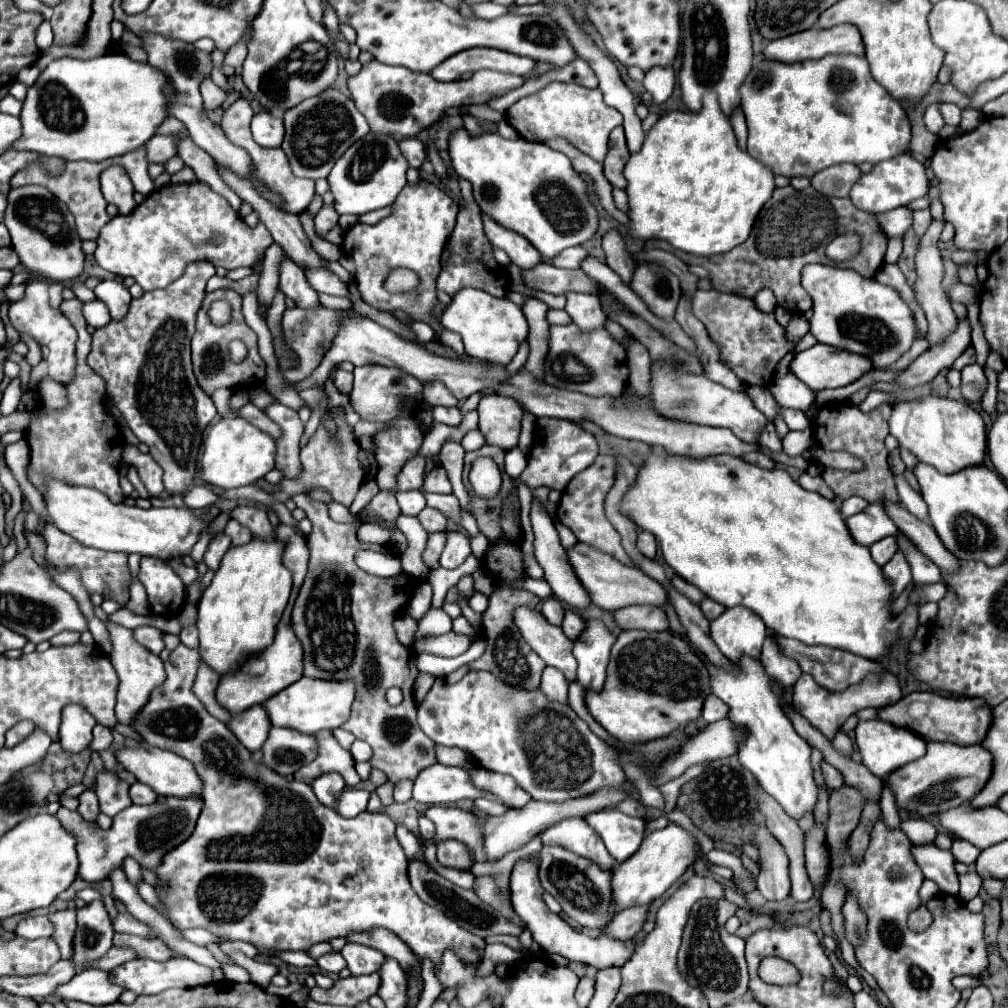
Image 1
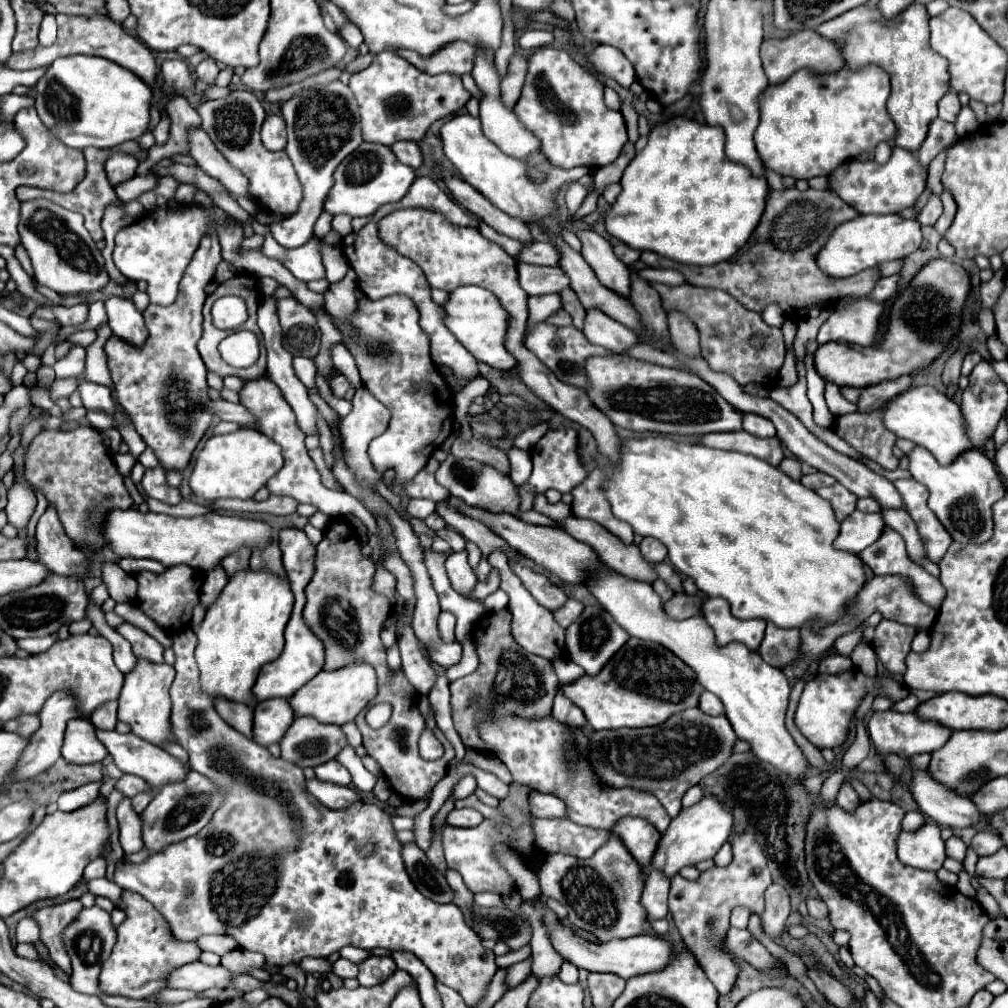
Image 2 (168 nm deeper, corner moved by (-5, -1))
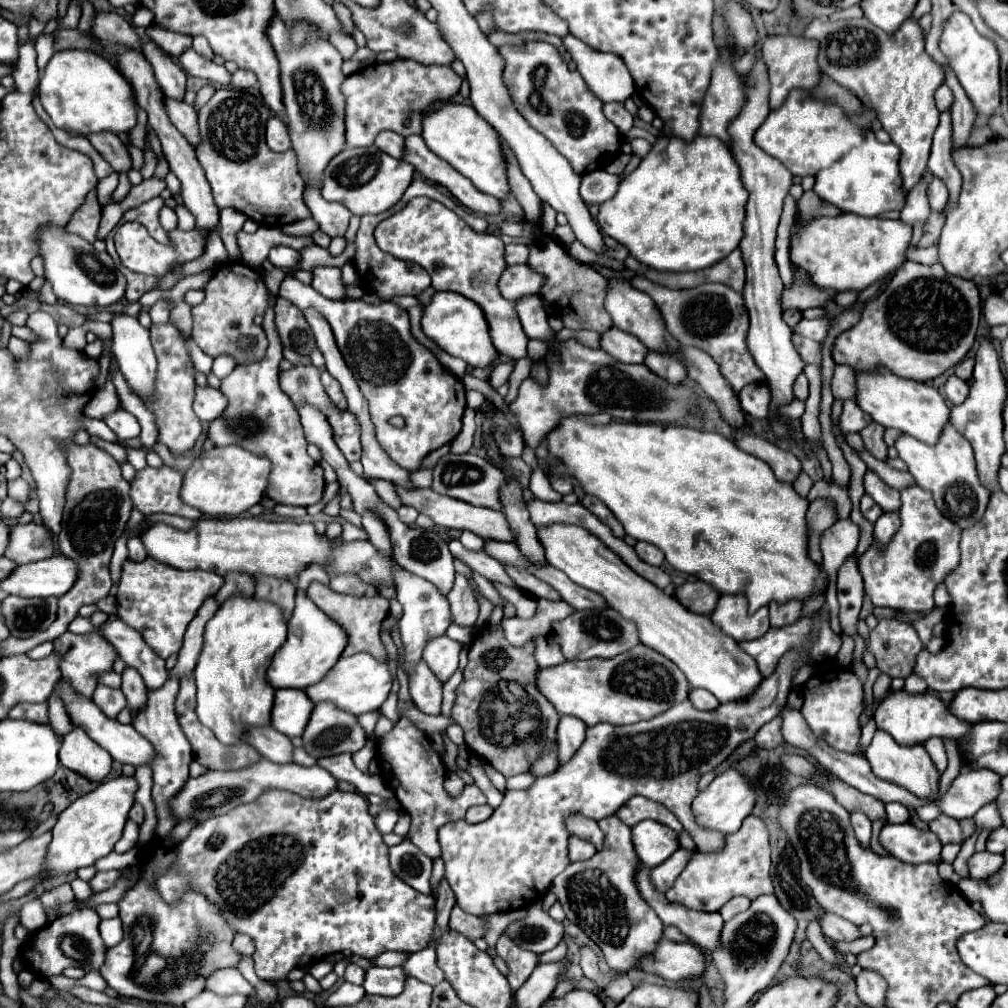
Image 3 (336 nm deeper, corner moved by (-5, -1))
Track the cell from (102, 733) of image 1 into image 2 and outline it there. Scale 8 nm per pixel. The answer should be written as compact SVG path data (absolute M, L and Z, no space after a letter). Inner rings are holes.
M107 702L91 714L91 722L99 730L113 730L117 726L117 702Z

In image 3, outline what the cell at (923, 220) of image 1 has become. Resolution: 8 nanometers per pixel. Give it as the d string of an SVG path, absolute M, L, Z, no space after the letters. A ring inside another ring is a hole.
M933 176L933 180L927 186L927 198L929 198L929 204L931 204L933 212L939 212L947 204L947 198L949 198L947 186L937 176Z

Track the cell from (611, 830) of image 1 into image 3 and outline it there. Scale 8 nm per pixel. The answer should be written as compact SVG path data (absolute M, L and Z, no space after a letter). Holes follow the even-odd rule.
M643 820L631 830L633 830L633 846L637 858L649 868L659 866L679 848L677 832L669 830L665 824Z

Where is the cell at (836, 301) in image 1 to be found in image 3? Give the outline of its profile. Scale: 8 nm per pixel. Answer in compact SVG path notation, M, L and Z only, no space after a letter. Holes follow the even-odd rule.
M803 318L793 330L803 336L803 338L811 338L815 342L823 342L827 338L827 332L829 332L829 326L831 322L827 318L813 318L813 320L807 320Z

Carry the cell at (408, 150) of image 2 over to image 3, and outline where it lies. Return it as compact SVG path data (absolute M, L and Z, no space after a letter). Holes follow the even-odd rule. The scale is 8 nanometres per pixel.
M387 130L387 132L383 132L383 134L377 134L377 138L375 138L375 146L377 146L379 150L383 150L385 154L397 158L397 160L401 158L403 142L405 142L405 138L399 136L399 134L395 134L395 132L391 132L391 130Z

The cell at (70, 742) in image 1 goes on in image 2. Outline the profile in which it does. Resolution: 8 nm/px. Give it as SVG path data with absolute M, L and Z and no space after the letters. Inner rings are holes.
M75 718L65 730L63 758L71 764L93 764L107 756L105 746L95 736L95 726L87 718Z

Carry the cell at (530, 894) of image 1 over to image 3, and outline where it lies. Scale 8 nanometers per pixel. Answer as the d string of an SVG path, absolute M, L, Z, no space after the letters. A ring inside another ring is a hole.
M667 938L657 944L653 956L643 958L639 964L645 972L673 982L691 980L705 972L705 956L697 946L693 946L691 942L677 944Z

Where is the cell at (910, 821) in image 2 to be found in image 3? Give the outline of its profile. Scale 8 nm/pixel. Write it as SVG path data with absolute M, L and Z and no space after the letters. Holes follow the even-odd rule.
M893 802L893 804L887 804L885 808L887 808L887 820L889 820L889 824L903 824L903 822L907 822L909 810L905 806Z

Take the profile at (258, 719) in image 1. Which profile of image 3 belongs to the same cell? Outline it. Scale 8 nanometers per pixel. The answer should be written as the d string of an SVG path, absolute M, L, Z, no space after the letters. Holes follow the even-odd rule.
M279 688L275 692L275 706L273 706L273 714L271 714L273 728L289 738L301 736L309 722L309 714L311 714L313 706L315 704L307 698L305 690Z

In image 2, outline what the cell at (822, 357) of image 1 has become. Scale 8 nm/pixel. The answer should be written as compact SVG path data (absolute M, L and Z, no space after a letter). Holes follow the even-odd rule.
M933 260L911 280L903 294L893 302L889 314L889 330L883 344L861 348L845 342L829 342L815 352L817 374L831 384L865 388L869 384L879 384L881 380L893 380L903 374L915 374L927 368L947 346L947 342L957 334L961 324L961 306L969 294L969 274L949 262Z

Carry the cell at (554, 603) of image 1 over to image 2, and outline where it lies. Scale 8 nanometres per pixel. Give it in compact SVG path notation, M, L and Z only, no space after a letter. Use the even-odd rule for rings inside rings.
M509 562L509 566L521 578L521 582L525 584L525 588L531 592L531 596L541 606L545 606L547 610L553 612L553 610L559 610L565 604L565 600L567 600L565 592L559 586L555 586L547 576L543 576L543 574L535 572L535 570L527 568L527 566L521 566L516 563Z

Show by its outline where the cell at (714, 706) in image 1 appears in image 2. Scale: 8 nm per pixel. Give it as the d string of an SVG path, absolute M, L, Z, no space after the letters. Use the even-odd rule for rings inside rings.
M705 692L705 694L701 696L699 708L701 708L705 714L709 714L709 716L721 716L721 714L725 712L723 702L721 702L715 694L711 694L711 692Z

